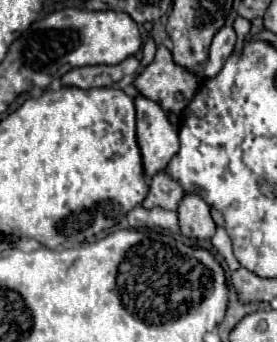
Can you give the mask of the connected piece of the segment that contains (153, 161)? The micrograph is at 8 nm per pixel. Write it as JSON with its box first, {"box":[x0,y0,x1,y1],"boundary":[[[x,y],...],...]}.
{"box":[137,94,179,178],"boundary":[[[137,94],[137,142],[143,156],[147,178],[163,170],[179,152],[179,134],[169,120],[169,114],[153,100]]]}

